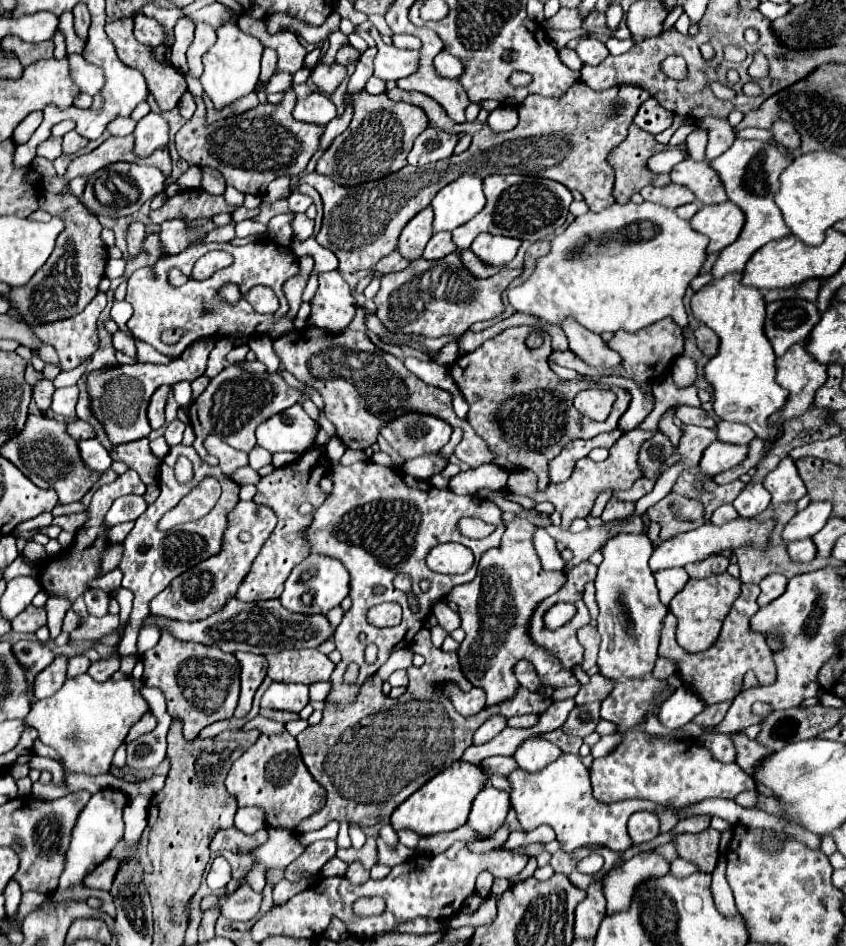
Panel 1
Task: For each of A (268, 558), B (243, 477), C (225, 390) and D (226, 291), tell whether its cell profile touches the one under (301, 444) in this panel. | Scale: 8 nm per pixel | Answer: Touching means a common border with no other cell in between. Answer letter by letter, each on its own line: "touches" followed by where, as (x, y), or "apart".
A: touches (307, 450)
B: apart
C: touches (270, 417)
D: apart

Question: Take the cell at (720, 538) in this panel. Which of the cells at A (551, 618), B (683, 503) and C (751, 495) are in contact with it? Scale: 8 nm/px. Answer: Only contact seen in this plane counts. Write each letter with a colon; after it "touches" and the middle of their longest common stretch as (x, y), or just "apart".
A: apart
B: touches (683, 532)
C: touches (749, 518)

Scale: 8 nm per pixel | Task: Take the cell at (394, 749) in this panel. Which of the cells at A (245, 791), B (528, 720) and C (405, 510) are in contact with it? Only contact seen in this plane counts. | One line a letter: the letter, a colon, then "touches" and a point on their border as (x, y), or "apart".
A: touches (314, 778)
B: touches (523, 714)
C: touches (347, 704)

